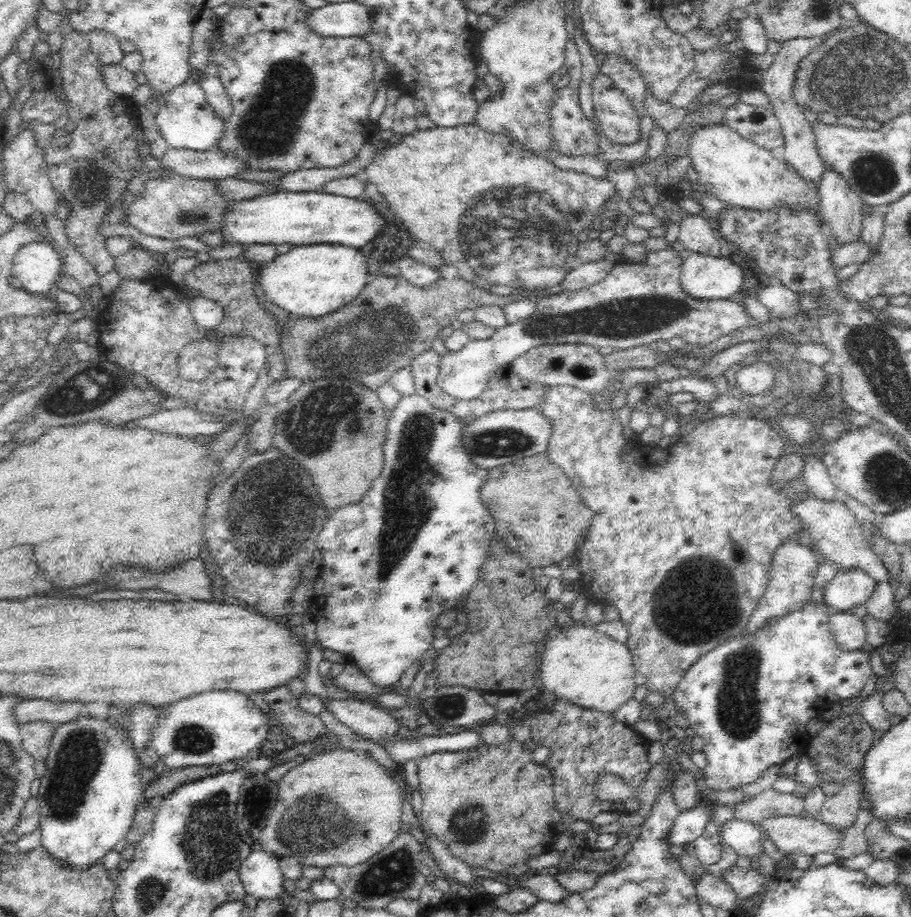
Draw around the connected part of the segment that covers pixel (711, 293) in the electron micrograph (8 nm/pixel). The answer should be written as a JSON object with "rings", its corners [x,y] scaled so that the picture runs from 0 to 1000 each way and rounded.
{"rings":[[[756,275],[748,290],[746,308],[760,325],[805,325],[817,314],[814,294],[804,281]]]}

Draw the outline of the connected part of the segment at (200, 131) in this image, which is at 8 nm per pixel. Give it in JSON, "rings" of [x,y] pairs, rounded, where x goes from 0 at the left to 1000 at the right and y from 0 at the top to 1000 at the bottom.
{"rings":[[[210,84],[180,105],[180,112],[171,122],[170,134],[184,161],[191,162],[232,165],[245,146],[244,130],[226,112],[222,96]]]}

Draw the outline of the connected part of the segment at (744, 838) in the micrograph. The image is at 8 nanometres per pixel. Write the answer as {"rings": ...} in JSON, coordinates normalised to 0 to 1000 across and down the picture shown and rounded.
{"rings":[[[801,892],[790,899],[795,921],[806,925],[812,933],[834,933],[838,928],[838,904],[832,897]]]}

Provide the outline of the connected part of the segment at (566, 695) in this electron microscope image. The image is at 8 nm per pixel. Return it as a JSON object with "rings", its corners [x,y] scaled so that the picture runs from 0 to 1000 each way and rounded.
{"rings":[[[640,676],[637,682],[615,687],[613,694],[599,701],[592,736],[597,751],[611,763],[672,778],[697,758],[703,740],[697,733],[696,719],[688,703],[656,690]]]}

